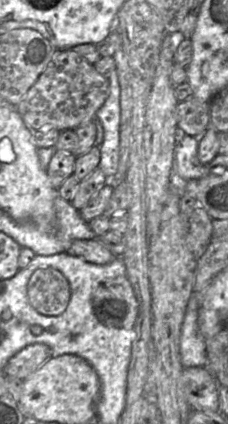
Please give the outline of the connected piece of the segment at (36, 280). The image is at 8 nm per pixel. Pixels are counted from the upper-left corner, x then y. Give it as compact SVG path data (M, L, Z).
M55 268L34 271L27 284L27 297L32 307L45 316L59 316L70 302L70 285Z

